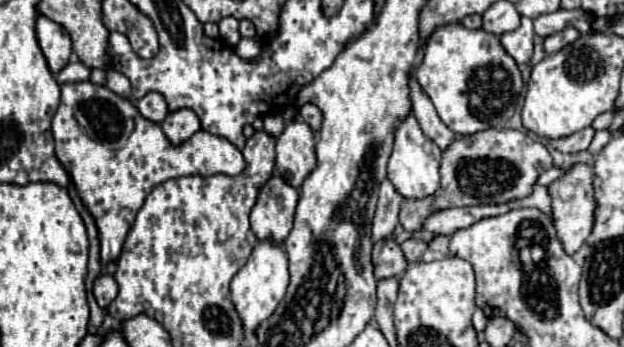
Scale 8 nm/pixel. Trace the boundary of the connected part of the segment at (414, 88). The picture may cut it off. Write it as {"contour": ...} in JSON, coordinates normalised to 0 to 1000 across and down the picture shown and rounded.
{"contour":[[[662,202],[655,207],[655,282],[659,282],[659,300],[662,300],[662,323],[678,369],[678,380],[707,427],[713,432],[713,415],[720,415],[720,403],[729,403],[729,386],[707,352],[694,294],[688,288],[688,277],[678,265],[678,254],[671,248]]]}

